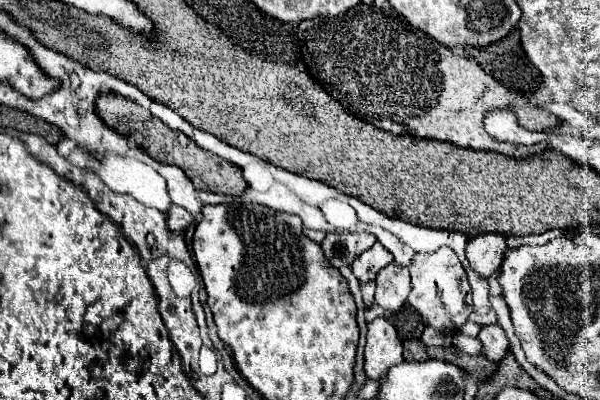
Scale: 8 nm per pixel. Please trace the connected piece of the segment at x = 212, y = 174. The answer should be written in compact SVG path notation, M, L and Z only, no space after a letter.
M106 93L100 95L96 99L96 111L102 117L102 121L112 127L114 131L118 131L124 137L134 137L136 143L156 161L168 163L168 165L178 165L188 179L194 183L196 189L202 191L212 191L212 193L224 193L224 195L232 195L232 197L240 197L246 191L246 181L242 177L240 167L224 161L222 157L198 147L190 137L182 135L180 131L170 129L168 125L164 125L160 119L156 119L154 115L150 115L144 107L140 107L138 103L134 103L132 99L126 99L122 95L116 93Z

